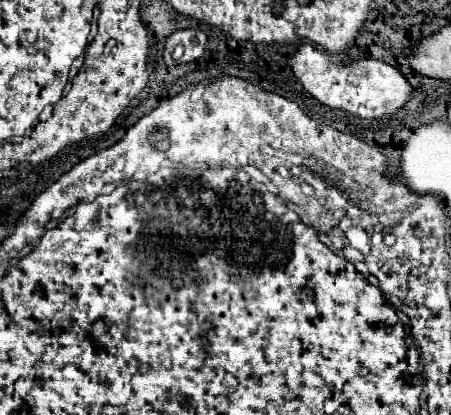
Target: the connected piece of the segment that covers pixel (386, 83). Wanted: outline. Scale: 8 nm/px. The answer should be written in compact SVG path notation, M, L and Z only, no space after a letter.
M304 43L290 57L290 65L294 75L304 85L304 89L310 95L314 95L322 105L328 105L330 109L348 111L362 119L380 119L380 117L396 113L410 101L414 91L408 77L400 69L384 61L366 59L366 61L356 61L350 65L338 65L338 63L332 63L330 55L314 49L308 43Z

